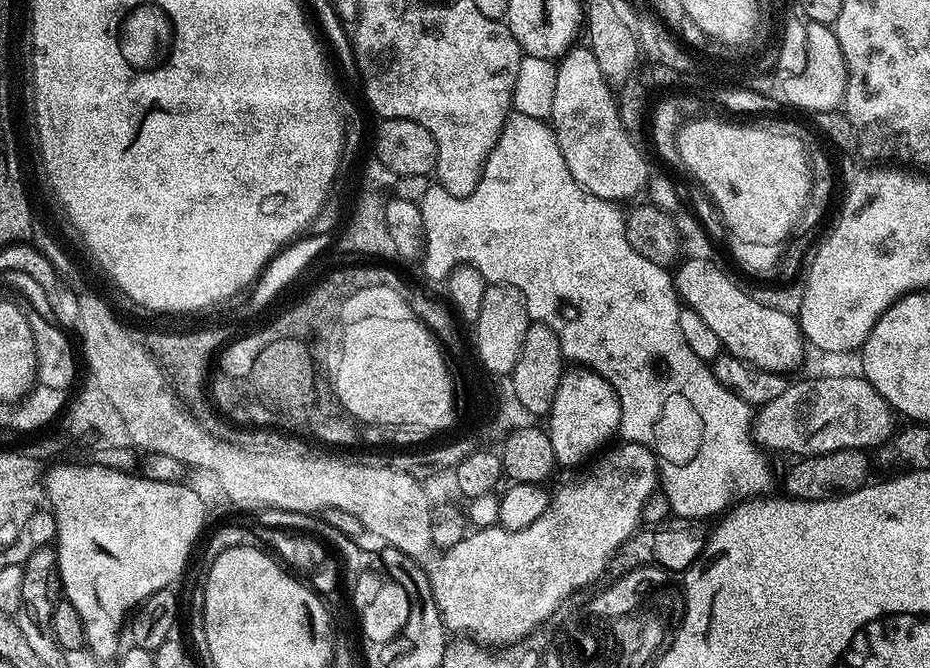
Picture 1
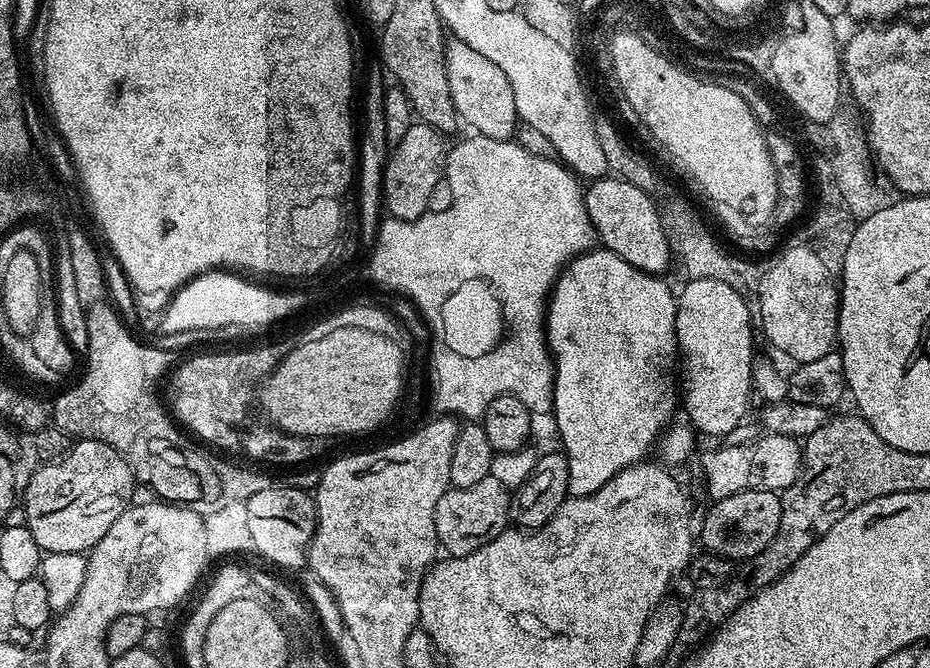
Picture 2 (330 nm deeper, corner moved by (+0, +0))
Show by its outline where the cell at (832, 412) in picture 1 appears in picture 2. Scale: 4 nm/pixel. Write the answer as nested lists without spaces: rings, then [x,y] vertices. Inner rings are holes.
[[[761,434],[756,440],[734,446],[723,445],[717,452],[708,452],[704,456],[704,480],[708,483],[708,492],[713,501],[730,498],[730,494],[738,494],[746,490],[766,490],[779,493],[789,488],[800,474],[802,467],[802,448],[791,436]]]

